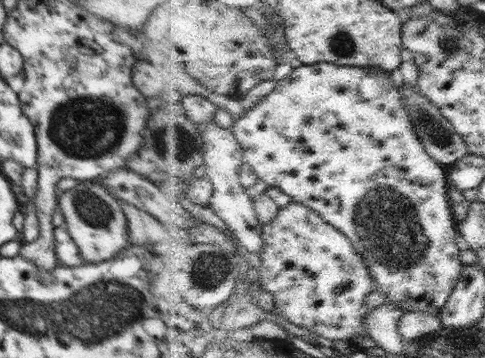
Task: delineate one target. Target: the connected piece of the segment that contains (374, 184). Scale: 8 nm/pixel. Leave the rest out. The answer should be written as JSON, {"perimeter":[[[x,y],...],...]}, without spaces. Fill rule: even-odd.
{"perimeter":[[[330,62],[303,64],[294,69],[290,76],[278,81],[277,88],[252,110],[245,111],[244,115],[235,119],[232,129],[242,145],[246,164],[258,173],[258,178],[269,187],[278,187],[286,191],[294,198],[294,202],[302,202],[318,210],[332,225],[338,226],[338,229],[350,237],[362,258],[365,258],[366,266],[372,271],[377,282],[377,291],[388,295],[385,304],[402,305],[408,312],[439,313],[453,296],[454,289],[457,288],[458,281],[466,269],[460,259],[462,251],[458,247],[458,236],[462,235],[459,229],[460,222],[457,221],[453,201],[449,195],[451,189],[449,167],[444,167],[444,164],[433,159],[425,143],[418,136],[409,110],[406,110],[406,93],[402,91],[401,85],[396,85],[390,74],[391,72],[386,69],[352,67]]]}

